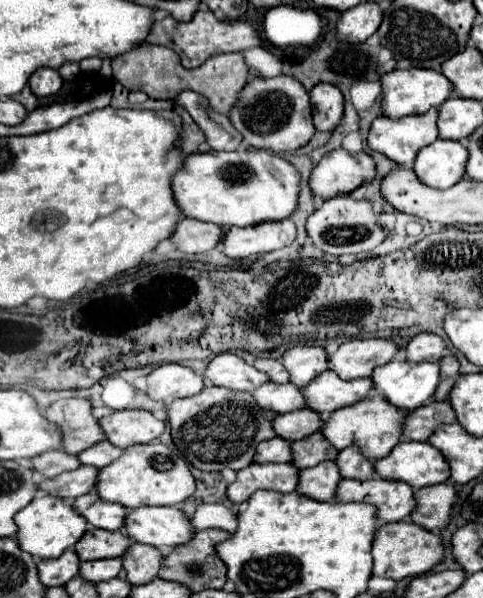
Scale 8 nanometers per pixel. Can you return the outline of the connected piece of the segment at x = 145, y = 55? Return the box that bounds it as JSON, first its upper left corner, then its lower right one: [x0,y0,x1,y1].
[113,42,249,114]

